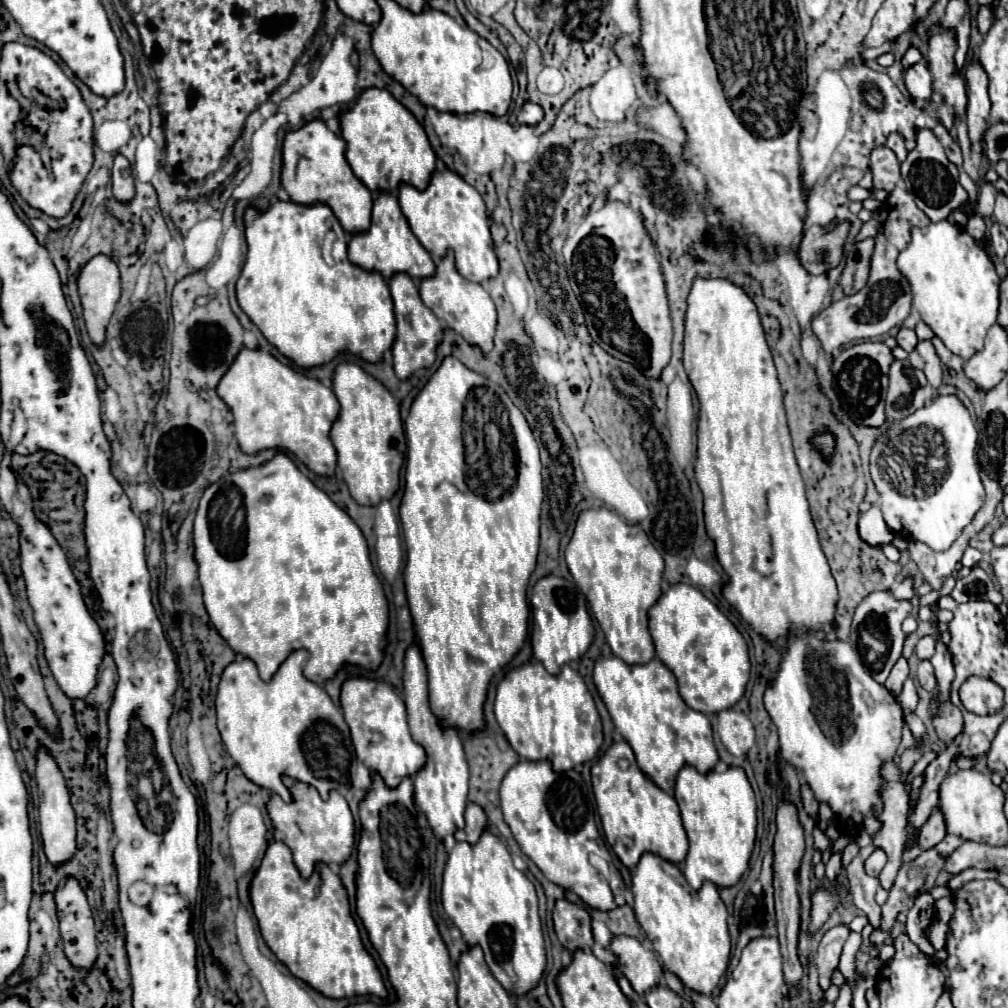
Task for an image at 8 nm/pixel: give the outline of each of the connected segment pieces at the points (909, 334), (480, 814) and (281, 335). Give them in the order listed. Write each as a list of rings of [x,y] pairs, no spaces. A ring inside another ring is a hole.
[[[900,328],[896,340],[898,340],[898,346],[904,348],[906,352],[912,352],[912,350],[916,348],[916,344],[918,344],[918,336],[916,336],[916,332],[910,330],[910,328]]]
[[[468,802],[468,804],[466,804],[466,812],[464,812],[464,820],[466,820],[464,830],[458,830],[458,832],[454,834],[454,838],[474,844],[474,842],[480,838],[482,830],[488,826],[488,820],[484,818],[484,810],[480,810],[480,806]]]
[[[278,200],[270,204],[266,212],[248,206],[244,212],[244,228],[248,254],[236,282],[236,298],[240,308],[260,328],[272,346],[302,368],[326,364],[340,352],[356,354],[368,362],[378,362],[382,358],[384,350],[392,346],[396,336],[396,320],[392,314],[388,284],[380,272],[368,272],[356,264],[350,264],[346,256],[346,234],[326,204],[296,204],[292,200]],[[330,230],[336,232],[332,256],[338,260],[334,266],[328,266],[322,258],[322,242]]]

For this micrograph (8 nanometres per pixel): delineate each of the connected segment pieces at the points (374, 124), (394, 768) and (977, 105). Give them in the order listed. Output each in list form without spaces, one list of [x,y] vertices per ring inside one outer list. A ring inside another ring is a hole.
[[[366,88],[356,104],[342,112],[340,130],[346,142],[346,160],[356,178],[360,178],[370,192],[396,192],[400,182],[416,186],[418,190],[428,186],[428,178],[436,166],[436,154],[414,114],[388,90]]]
[[[364,676],[346,678],[342,684],[340,702],[344,718],[350,726],[356,756],[364,762],[364,766],[378,772],[388,786],[398,786],[400,778],[412,776],[416,770],[420,770],[426,754],[424,748],[416,744],[408,732],[404,700],[392,688],[392,684]]]
[[[972,60],[972,64],[964,70],[968,82],[968,134],[972,140],[972,150],[980,150],[980,134],[990,126],[988,112],[990,112],[990,98],[988,98],[988,76],[984,74],[982,66]]]

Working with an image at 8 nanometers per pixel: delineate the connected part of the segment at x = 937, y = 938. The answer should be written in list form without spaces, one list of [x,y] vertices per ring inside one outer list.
[[[932,922],[926,928],[926,938],[930,940],[930,944],[936,948],[944,948],[944,934],[948,932],[948,926],[942,926],[942,922]]]

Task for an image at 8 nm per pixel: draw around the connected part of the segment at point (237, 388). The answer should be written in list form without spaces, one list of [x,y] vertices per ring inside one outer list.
[[[244,346],[218,382],[218,396],[234,414],[234,434],[246,454],[256,454],[264,448],[284,448],[296,454],[312,472],[334,474],[336,452],[328,432],[338,418],[340,404],[332,388],[292,370],[270,352]]]

